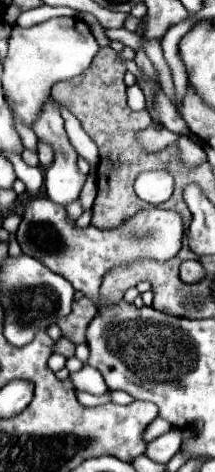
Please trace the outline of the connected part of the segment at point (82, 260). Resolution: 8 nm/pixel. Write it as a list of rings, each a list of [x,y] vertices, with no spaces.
[[[36,197],[28,203],[24,219],[16,231],[22,253],[36,257],[54,273],[62,275],[72,283],[76,291],[100,305],[100,283],[108,269],[130,263],[142,257],[158,261],[172,259],[182,247],[182,219],[176,211],[166,209],[144,209],[126,221],[120,229],[102,231],[98,227],[78,227],[62,205],[54,205],[48,197]]]

